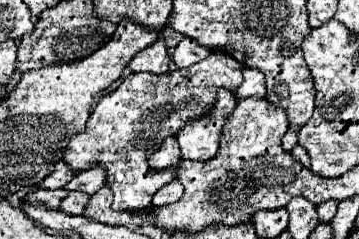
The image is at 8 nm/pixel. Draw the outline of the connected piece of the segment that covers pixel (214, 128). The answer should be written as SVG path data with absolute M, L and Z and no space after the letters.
M219 90L217 102L213 104L213 110L209 110L209 114L185 122L185 126L177 134L181 146L181 158L187 160L213 158L219 148L221 128L227 116L233 112L235 104L237 100L233 94L229 94L229 90Z

